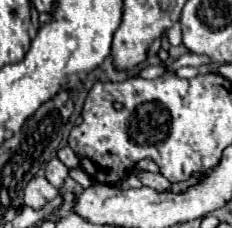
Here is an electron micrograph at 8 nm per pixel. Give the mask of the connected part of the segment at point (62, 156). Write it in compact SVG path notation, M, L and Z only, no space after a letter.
M62 147L62 149L58 149L58 159L60 159L68 169L78 167L78 157L76 157L76 153L74 153L70 147Z

